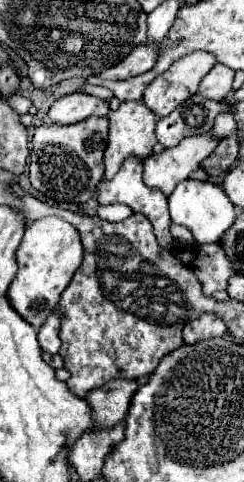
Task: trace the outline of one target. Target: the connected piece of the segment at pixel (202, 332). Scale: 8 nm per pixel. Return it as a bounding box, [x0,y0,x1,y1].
[184,315,226,343]

